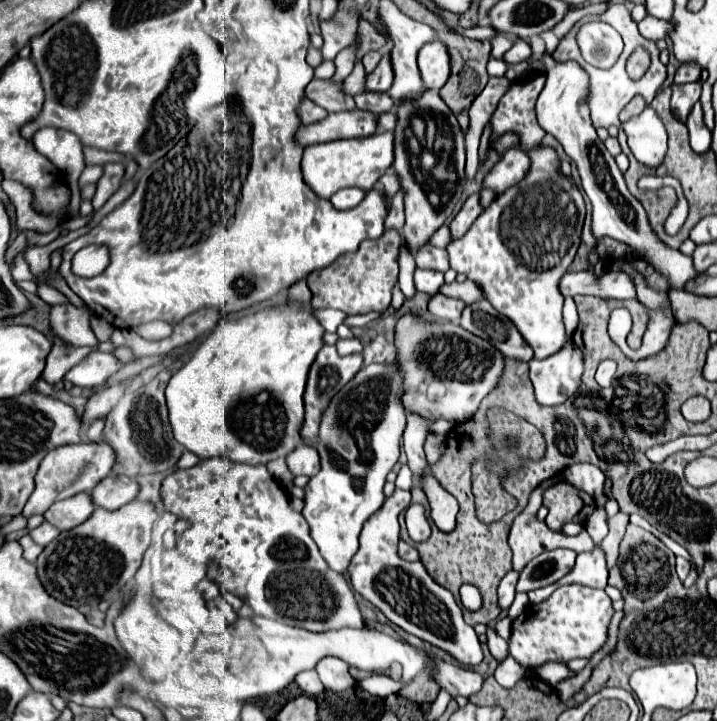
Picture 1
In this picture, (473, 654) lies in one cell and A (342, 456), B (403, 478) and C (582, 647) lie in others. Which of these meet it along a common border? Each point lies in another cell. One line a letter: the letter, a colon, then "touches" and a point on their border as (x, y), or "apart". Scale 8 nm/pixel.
A: touches (361, 532)
B: touches (402, 489)
C: apart

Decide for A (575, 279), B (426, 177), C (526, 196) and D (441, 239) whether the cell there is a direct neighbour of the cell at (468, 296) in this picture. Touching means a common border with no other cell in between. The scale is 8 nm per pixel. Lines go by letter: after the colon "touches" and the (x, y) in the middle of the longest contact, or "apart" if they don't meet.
A: apart
B: apart
C: touches (477, 286)
D: apart

